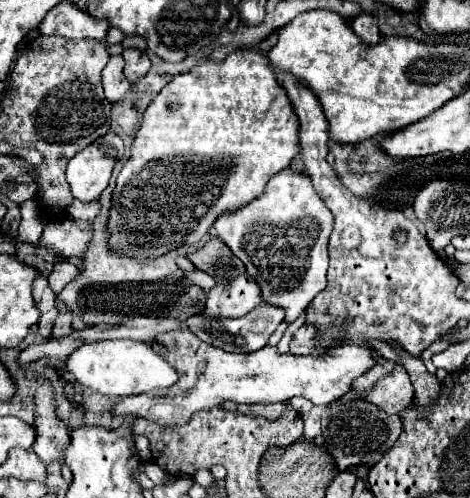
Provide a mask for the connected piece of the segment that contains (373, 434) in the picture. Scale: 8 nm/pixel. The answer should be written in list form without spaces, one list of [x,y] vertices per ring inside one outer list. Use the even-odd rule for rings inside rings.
[[[361,399],[347,401],[345,405],[331,403],[323,417],[323,437],[325,437],[325,449],[335,459],[337,471],[345,471],[347,467],[355,465],[373,465],[391,449],[391,445],[397,441],[397,437],[403,431],[403,423],[399,415],[389,415],[387,411],[379,409],[377,405]]]

